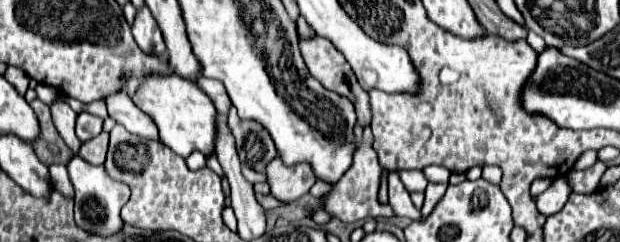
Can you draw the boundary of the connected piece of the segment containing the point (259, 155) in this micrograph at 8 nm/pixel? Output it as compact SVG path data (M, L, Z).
M234 106L228 114L228 126L236 138L240 162L256 172L264 172L266 164L276 158L276 148L270 134L258 122L240 120Z

